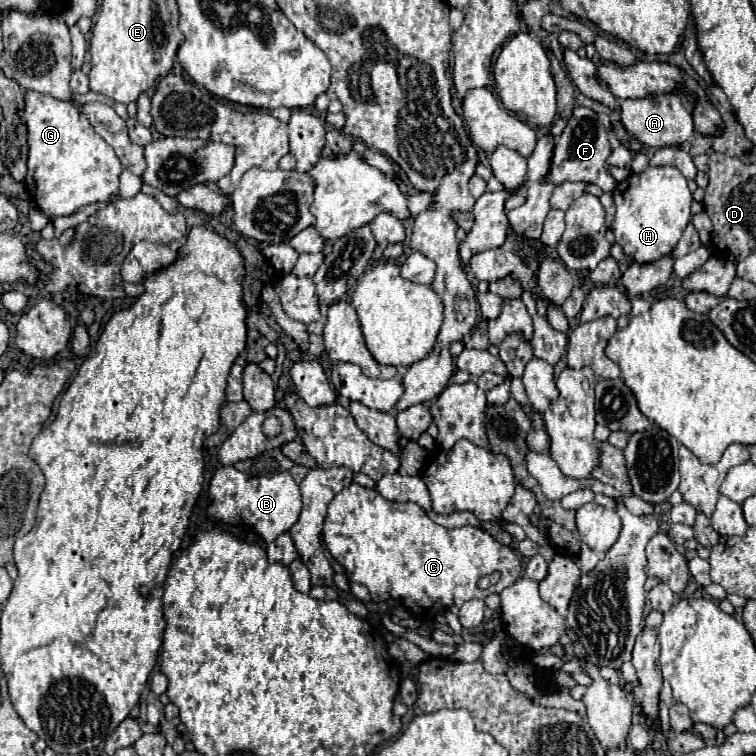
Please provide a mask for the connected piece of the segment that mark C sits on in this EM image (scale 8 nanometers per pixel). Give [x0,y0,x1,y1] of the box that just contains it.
[324,483,522,615]

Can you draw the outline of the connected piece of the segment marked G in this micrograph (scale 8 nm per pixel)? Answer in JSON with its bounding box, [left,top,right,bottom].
[22,91,122,239]

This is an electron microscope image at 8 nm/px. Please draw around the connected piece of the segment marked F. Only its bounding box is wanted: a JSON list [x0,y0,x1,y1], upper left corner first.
[546,107,616,193]

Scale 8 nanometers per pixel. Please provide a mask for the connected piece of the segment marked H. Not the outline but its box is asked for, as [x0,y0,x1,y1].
[612,165,692,263]

